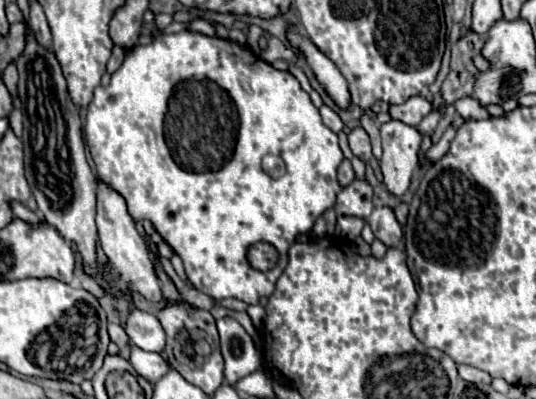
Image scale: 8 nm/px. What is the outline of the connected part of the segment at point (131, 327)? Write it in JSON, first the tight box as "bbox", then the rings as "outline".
{"bbox":[126,308,166,352],"outline":[[[132,308],[132,314],[126,318],[126,334],[132,344],[146,352],[162,352],[166,346],[166,334],[160,320],[138,308]]]}

